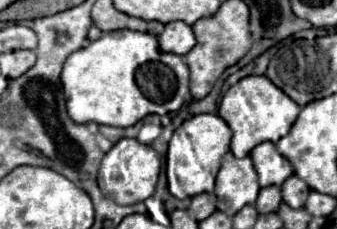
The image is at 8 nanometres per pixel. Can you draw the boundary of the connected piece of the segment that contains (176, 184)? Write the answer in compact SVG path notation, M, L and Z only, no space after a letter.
M212 113L194 115L174 131L168 147L166 175L168 175L168 189L176 199L186 199L214 191L214 179L220 169L222 157L230 149L230 137L232 137L230 127L218 115Z

